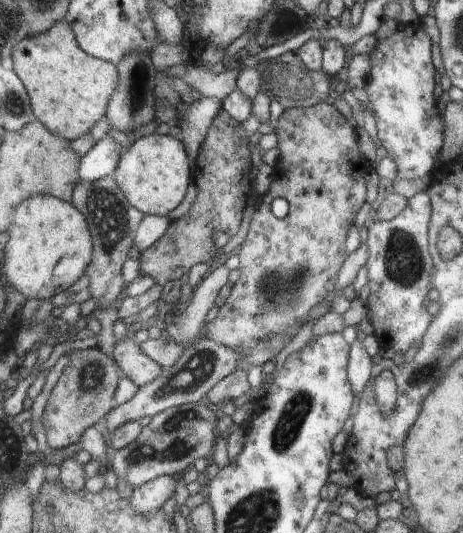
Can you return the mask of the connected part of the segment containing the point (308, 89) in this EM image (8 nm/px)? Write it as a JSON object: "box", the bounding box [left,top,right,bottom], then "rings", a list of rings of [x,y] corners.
{"box":[263,52,333,108],"rings":[[[286,52],[276,58],[269,59],[269,63],[270,65],[263,77],[263,88],[272,99],[280,100],[280,104],[284,108],[316,106],[319,102],[324,102],[329,96],[330,89],[333,87],[333,79],[322,70],[306,68],[295,52]]]}

